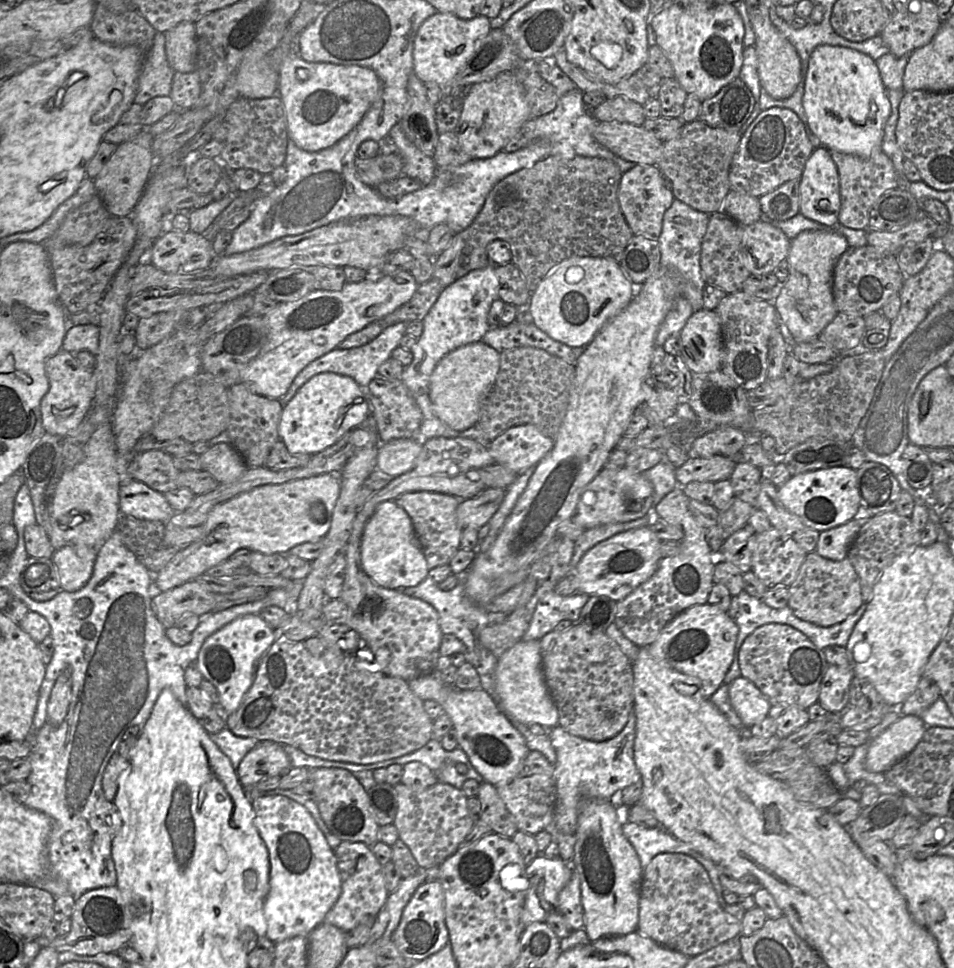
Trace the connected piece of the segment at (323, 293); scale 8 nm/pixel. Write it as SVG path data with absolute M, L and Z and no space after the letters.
M408 271L382 276L368 273L367 278L363 281L346 282L338 291L316 289L298 300L277 303L271 311L263 316L266 326L265 342L258 355L242 371L241 383L256 394L279 400L285 395L296 375L309 363L337 348L349 335L408 302L418 286L414 276Z

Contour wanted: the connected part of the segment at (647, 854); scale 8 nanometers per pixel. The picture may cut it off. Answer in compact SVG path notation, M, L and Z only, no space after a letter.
M622 816L622 832L636 851L642 869L659 853L681 853L691 857L691 846L662 827L639 826L624 820Z

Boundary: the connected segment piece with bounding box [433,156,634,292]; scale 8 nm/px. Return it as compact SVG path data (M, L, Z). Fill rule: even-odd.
M549 156L530 168L509 174L489 192L483 208L472 224L457 233L446 250L434 258L433 278L447 287L470 271L490 265L487 247L496 239L505 240L510 244L512 263L521 271L530 292L534 292L553 269L572 257L604 257L620 263L634 236L618 200L622 175L623 172L613 161L585 156Z

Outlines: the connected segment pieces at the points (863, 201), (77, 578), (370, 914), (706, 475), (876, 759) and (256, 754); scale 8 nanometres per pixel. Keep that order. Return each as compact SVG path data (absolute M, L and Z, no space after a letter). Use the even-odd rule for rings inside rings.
M828 149L836 164L840 181L841 207L838 222L852 229L869 228L870 212L876 201L888 190L898 187L897 174L890 158L881 150L873 151L870 157L861 157L854 154L843 153L834 149Z
M65 545L55 550L52 561L56 567L60 587L68 592L81 589L91 578L99 549Z
M342 841L334 851L341 877L341 894L327 912L324 923L349 932L362 922L375 919L385 905L389 893L383 875L383 866L371 848L362 842Z
M721 455L711 457L690 457L681 467L675 469L675 478L681 486L690 482L712 482L728 480L738 458Z
M901 715L871 741L865 768L871 772L886 771L916 747L926 728L919 716Z
M259 741L241 760L236 774L246 789L264 779L282 776L292 767L281 744L274 741Z

